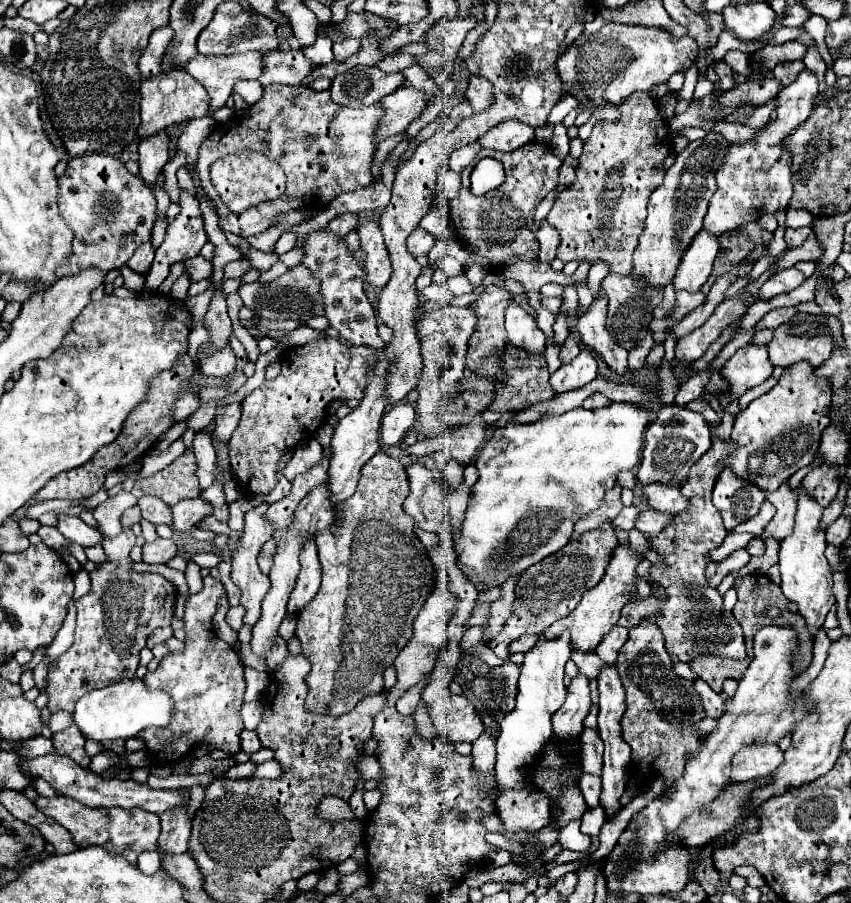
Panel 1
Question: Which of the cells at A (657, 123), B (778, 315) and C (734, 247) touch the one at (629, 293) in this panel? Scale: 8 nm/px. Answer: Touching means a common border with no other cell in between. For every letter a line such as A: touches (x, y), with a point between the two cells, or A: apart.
A: touches (620, 274)
B: apart
C: apart

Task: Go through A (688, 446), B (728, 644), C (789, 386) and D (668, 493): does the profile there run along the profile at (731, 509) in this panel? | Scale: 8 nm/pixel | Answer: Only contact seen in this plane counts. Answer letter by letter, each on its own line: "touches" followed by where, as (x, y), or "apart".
A: apart
B: touches (715, 506)
C: touches (744, 480)
D: apart

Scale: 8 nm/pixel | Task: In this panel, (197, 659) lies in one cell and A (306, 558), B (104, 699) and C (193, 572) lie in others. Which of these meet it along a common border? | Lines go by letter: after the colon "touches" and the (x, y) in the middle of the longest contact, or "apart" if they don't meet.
A: apart
B: touches (172, 705)
C: touches (201, 588)

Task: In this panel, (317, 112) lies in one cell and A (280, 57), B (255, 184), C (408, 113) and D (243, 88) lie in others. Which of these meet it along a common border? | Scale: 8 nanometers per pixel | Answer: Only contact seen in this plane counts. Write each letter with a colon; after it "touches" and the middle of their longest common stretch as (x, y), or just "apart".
A: touches (283, 84)
B: touches (267, 156)
C: touches (378, 120)
D: touches (260, 98)

